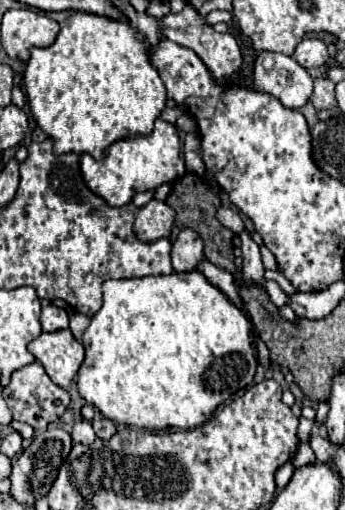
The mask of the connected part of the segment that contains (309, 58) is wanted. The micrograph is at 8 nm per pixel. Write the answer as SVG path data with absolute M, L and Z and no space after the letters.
M303 39L297 47L295 47L295 53L293 53L293 59L305 67L305 69L311 69L311 67L323 67L329 59L327 55L327 47L323 41L319 39Z

